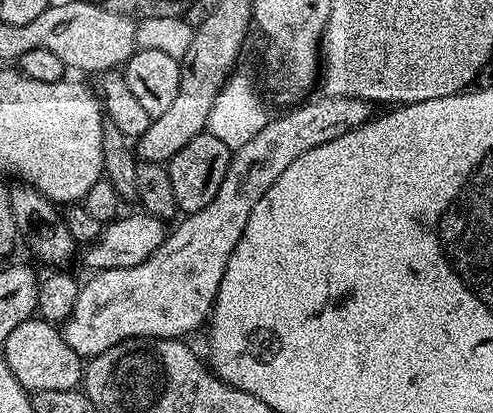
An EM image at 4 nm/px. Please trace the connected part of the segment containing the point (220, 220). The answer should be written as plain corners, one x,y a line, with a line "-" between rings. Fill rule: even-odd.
340,94
322,97
312,97
310,100
296,105
294,108
288,109
291,111
288,114
281,115
280,118
272,117
263,125
261,132
257,132
257,136
253,136
253,140
241,144
241,148
237,148
231,155
231,163
225,172
225,180
221,180
221,188
217,188
217,196
213,196
213,200
209,204
205,204
205,208
201,208
201,212
193,212
186,215
182,219
184,222
176,230
172,229
168,233
167,239
160,244
157,252
153,252
153,256
149,256
144,262
137,264
133,268
121,268
118,266
112,270
101,270
92,273
90,275
91,279
88,282
84,281
80,285
77,304
73,308
71,317
67,319
65,325
62,327
63,339
69,344
69,348
73,348
73,352
77,352
79,357
84,360
90,360
95,355
105,352
117,344
121,344
124,338
182,339
184,336
187,336
183,334
193,333
202,322
204,325
208,321
211,308
215,305
215,297
221,288
221,276
225,276
225,268
229,264
229,256
233,252
233,248
237,248
237,240
241,240
241,232
245,232
245,224
249,224
249,212
253,212
253,207
257,204
257,200
261,200
261,196
265,196
265,192
269,192
269,188
273,188
273,180
277,180
277,176
281,176
281,172
285,172
285,168
289,168
289,164
293,164
293,160
297,160
297,156
309,152
309,148
321,148
321,144
329,144
329,140
337,140
337,136
345,136
345,132
353,132
357,128
361,128
365,123
372,121
372,103
367,102
364,98
350,98
349,96
341,96

